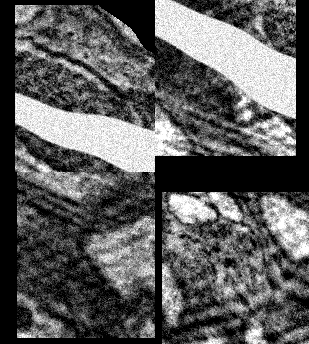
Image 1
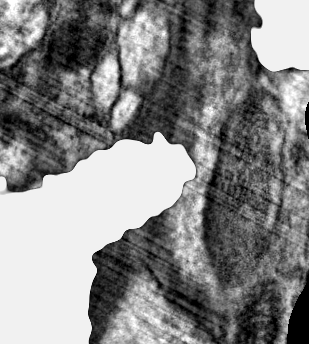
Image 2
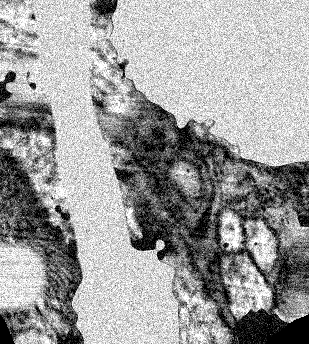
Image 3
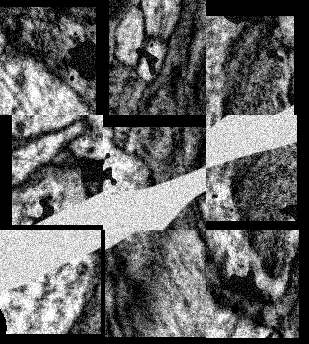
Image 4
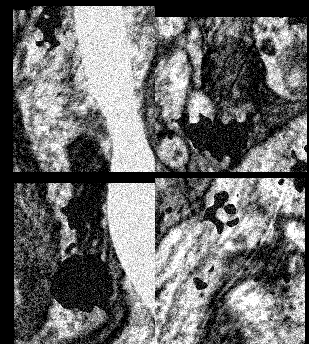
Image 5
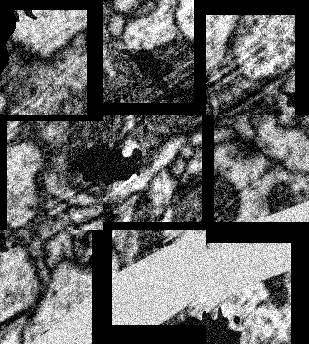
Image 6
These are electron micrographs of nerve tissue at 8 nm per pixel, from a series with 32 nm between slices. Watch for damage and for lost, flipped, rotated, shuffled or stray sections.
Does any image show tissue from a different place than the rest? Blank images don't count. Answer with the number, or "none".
6

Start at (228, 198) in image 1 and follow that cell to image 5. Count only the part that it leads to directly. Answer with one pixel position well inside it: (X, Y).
(170, 151)

